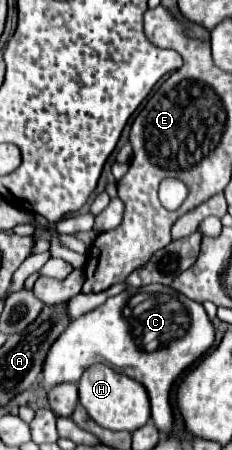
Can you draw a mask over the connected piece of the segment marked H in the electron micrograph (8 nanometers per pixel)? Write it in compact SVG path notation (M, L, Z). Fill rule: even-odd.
M102 363L86 369L82 379L78 381L78 397L88 415L100 427L110 431L136 431L150 419L150 401L146 389L138 381L116 373Z

